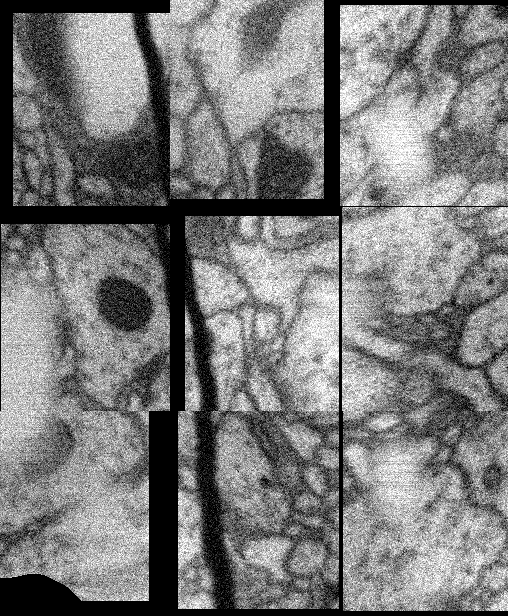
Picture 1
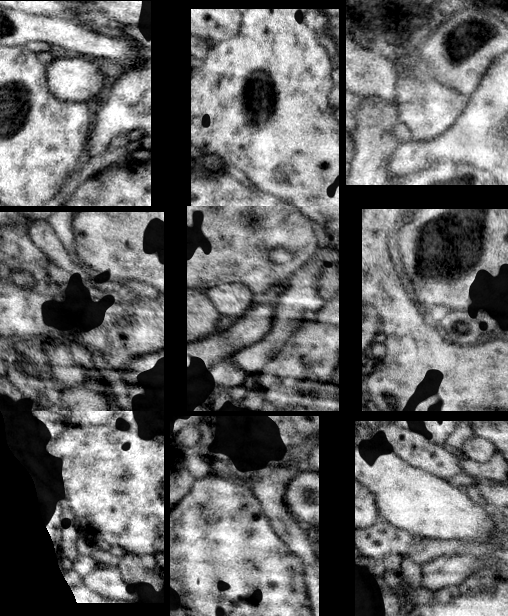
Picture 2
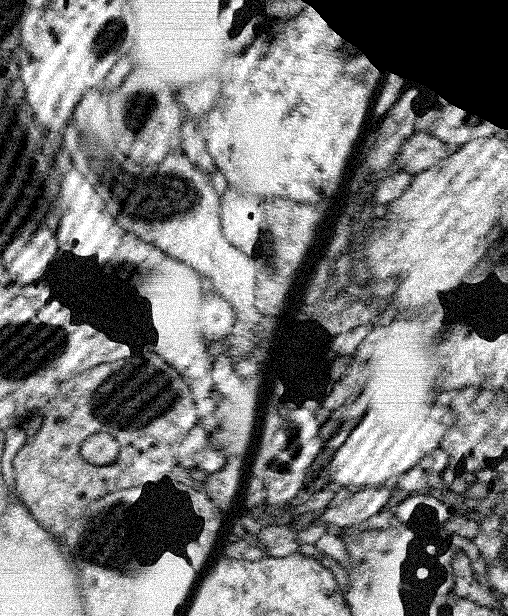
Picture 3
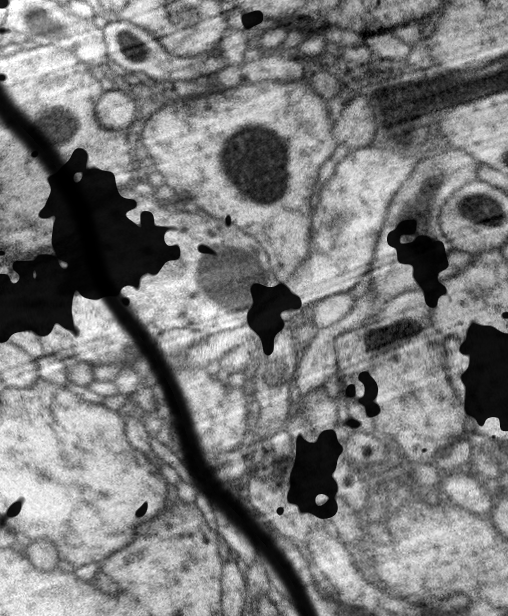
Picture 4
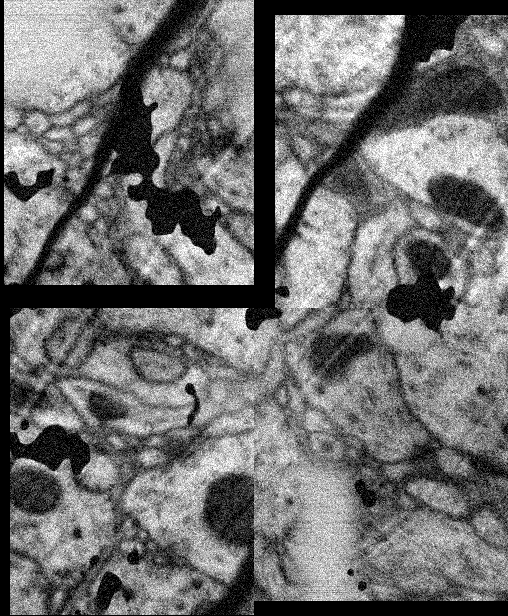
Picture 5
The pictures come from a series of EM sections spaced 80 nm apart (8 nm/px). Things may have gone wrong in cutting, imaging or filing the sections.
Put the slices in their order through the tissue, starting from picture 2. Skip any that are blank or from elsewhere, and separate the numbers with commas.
2, 1, 5, 4, 3

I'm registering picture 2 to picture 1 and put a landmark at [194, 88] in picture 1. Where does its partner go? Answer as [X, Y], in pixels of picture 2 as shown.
[479, 76]

